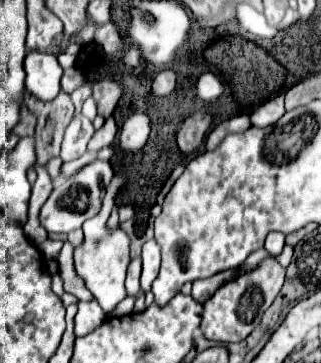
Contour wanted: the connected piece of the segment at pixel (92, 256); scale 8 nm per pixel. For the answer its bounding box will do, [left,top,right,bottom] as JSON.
[73,175,129,313]

